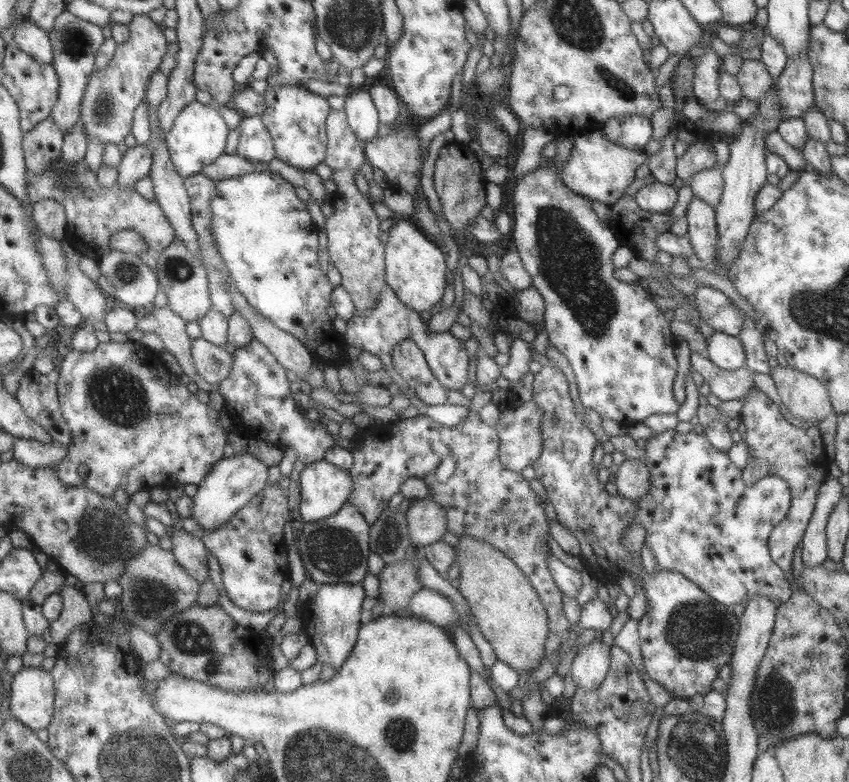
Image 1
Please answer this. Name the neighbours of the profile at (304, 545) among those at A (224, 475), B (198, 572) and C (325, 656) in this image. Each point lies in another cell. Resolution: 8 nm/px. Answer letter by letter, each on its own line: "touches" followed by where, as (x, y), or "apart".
A: apart
B: apart
C: touches (339, 582)

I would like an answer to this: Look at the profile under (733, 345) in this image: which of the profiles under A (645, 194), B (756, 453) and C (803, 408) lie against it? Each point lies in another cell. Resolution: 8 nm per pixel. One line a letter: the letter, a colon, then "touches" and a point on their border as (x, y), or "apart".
A: apart
B: apart
C: apart

